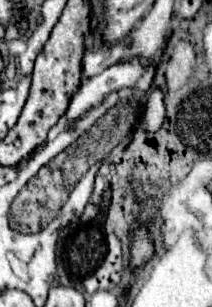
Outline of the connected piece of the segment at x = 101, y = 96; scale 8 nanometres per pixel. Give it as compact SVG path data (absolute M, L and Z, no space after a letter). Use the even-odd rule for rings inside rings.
M133 58L127 64L113 64L99 76L85 80L73 94L71 104L67 108L67 126L73 126L89 108L101 104L101 100L105 100L105 96L109 96L111 92L119 92L121 88L133 86L143 76L143 72L145 68Z

